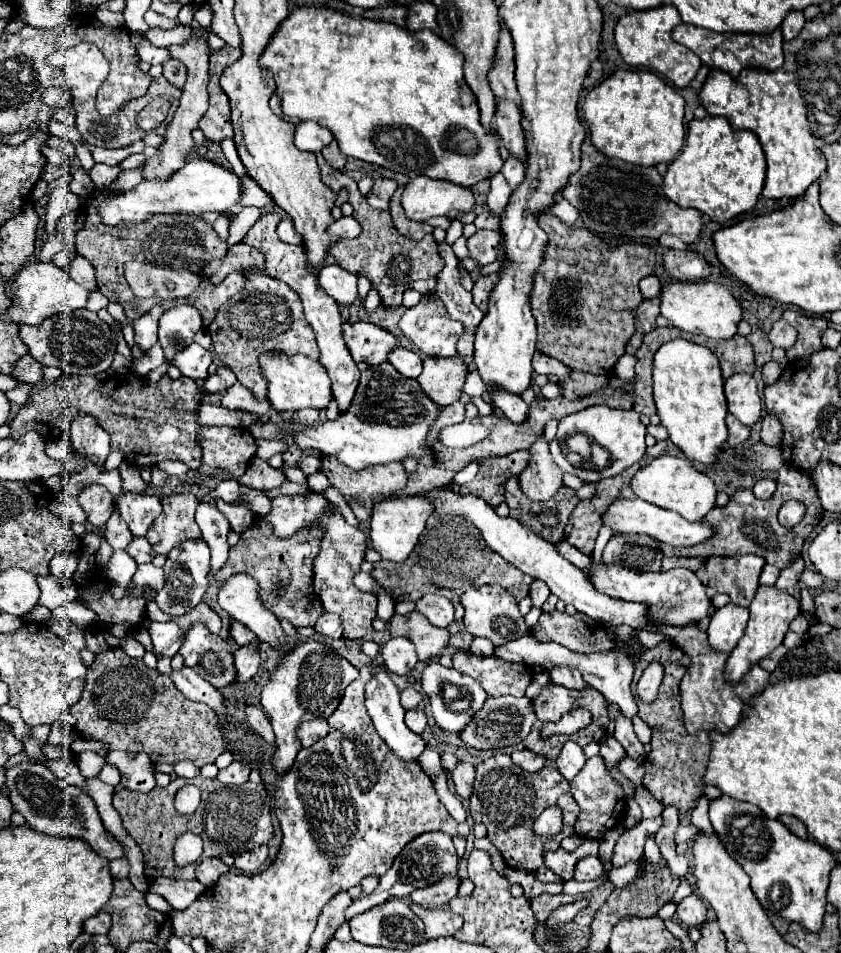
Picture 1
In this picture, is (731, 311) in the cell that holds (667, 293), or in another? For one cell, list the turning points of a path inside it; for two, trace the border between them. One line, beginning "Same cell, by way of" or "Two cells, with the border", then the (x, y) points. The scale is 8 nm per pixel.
Same cell, by way of (698, 307)

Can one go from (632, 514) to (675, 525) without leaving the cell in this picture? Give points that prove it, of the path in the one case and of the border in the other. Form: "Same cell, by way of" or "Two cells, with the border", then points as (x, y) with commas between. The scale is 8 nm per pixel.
Same cell, by way of (653, 516)

